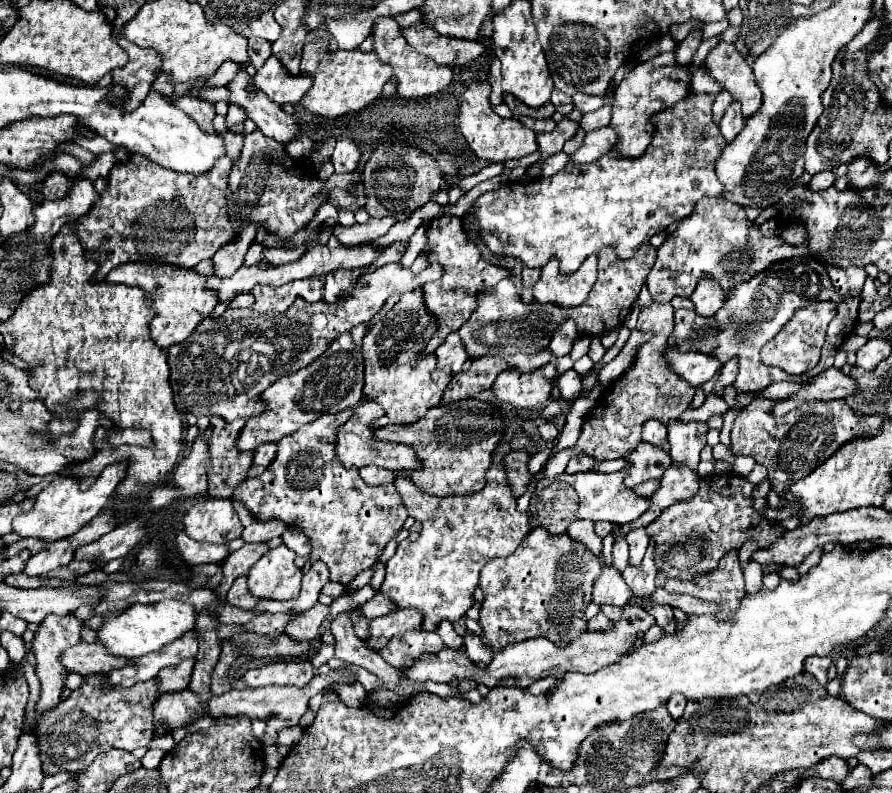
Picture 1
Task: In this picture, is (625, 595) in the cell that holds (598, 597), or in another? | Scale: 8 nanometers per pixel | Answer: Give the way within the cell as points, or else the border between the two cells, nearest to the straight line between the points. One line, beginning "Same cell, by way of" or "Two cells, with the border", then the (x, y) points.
Same cell, by way of (612, 592)

